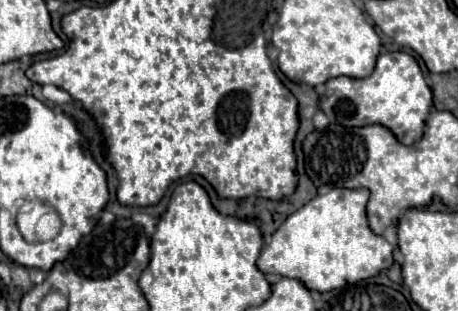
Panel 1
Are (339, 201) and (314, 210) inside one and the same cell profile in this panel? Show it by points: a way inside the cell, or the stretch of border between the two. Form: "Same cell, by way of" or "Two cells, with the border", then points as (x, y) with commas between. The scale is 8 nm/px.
Same cell, by way of (340, 203), (320, 218)

